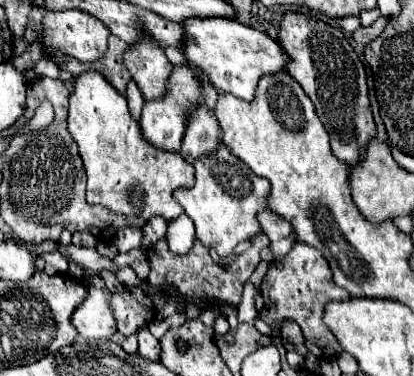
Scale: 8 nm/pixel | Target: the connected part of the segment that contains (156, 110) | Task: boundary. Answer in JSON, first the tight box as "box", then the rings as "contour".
{"box":[140,65,204,151],"contour":[[[174,65],[172,73],[168,77],[168,85],[162,97],[146,101],[142,115],[140,115],[140,127],[152,145],[166,149],[166,151],[178,151],[182,147],[182,139],[188,127],[188,117],[192,115],[194,109],[204,105],[204,95],[202,95],[202,71],[196,69],[194,65]]]}

